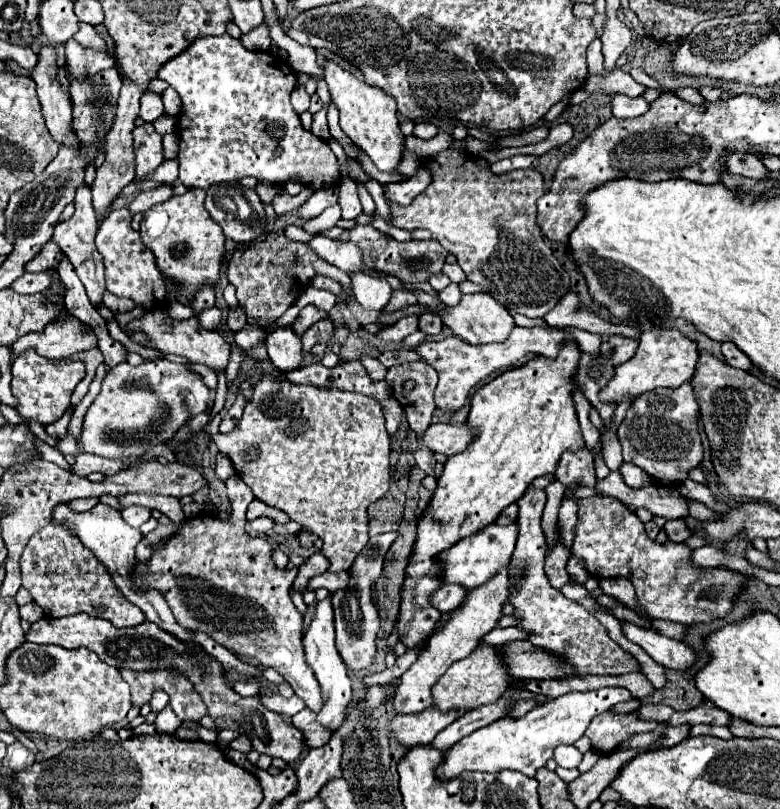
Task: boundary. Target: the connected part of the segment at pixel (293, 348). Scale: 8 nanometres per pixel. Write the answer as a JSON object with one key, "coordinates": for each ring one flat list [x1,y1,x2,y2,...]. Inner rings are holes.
{"coordinates":[[294,324,276,326,266,338,266,348,268,358,280,372,294,370,302,362,302,342,294,332]]}

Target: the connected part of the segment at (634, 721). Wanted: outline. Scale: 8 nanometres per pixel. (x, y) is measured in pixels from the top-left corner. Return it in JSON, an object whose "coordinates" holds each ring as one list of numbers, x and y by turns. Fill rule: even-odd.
{"coordinates":[[602,712,590,722,586,736,592,740,594,750,598,750,600,754,606,754,606,752,612,752,614,748,618,748,622,744,622,740,626,740,630,734,648,732,654,726,656,726,656,722,638,720,636,712,632,712,632,714]]}

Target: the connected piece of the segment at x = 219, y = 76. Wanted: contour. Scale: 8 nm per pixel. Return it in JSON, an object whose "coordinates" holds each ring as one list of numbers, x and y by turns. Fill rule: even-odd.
{"coordinates":[[222,34,222,36,202,36,200,40,194,40,184,52,180,52,178,56,170,58,168,62,164,62,160,68,158,68,158,78,168,82,182,98,182,112,180,112,180,118,178,118,178,134,182,138,180,142,180,152,178,152,178,160,180,160,180,174,178,174,178,180,186,186,186,188,208,188,212,184,222,184,222,182,234,182,234,180,242,180,246,176,254,176,258,180,266,180,266,182,272,182,272,184,278,184,278,186,284,186,290,178,298,176,308,188,314,188,314,190,320,190,320,188,334,188,340,180,342,180,342,174,340,174,340,164,338,164,338,158,334,156,334,152,330,150,330,146,326,144,326,140,314,136,310,130,306,130,300,122,300,116,298,112,292,108,290,104,290,92,294,90,296,86,296,74,294,70,276,54,270,54,270,52,258,52,258,50,246,50,242,46,240,40,232,38,230,34]]}

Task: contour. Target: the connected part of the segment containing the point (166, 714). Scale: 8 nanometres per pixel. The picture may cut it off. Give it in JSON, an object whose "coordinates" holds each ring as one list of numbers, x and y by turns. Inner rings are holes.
{"coordinates":[[166,706,162,712,158,712,158,718,156,718,154,726,156,726,158,732,170,732,170,734,174,734,176,728,180,726,180,720,178,720,176,714,172,712,172,708]]}

